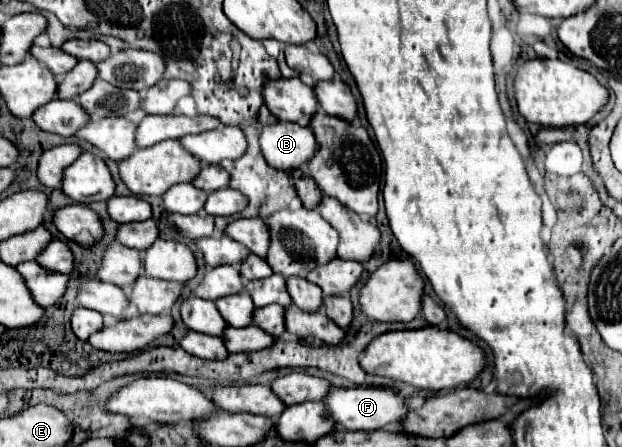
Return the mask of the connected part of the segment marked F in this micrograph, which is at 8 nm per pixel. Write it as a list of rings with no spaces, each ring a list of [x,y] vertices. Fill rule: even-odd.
[[[333,387],[331,393],[325,397],[325,405],[329,415],[333,415],[333,419],[337,421],[339,429],[359,429],[359,431],[383,429],[387,425],[403,423],[407,415],[405,399],[393,389],[379,389],[379,387],[353,387],[353,389]]]

